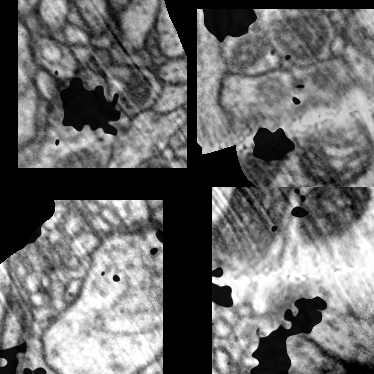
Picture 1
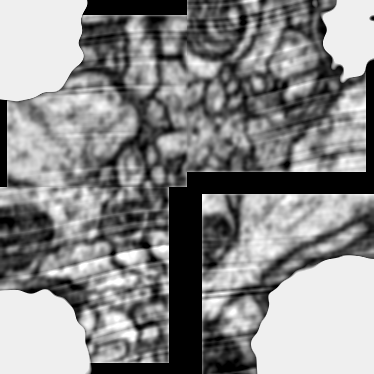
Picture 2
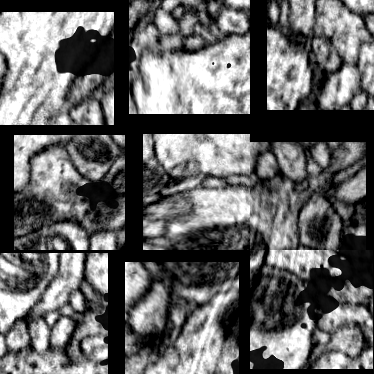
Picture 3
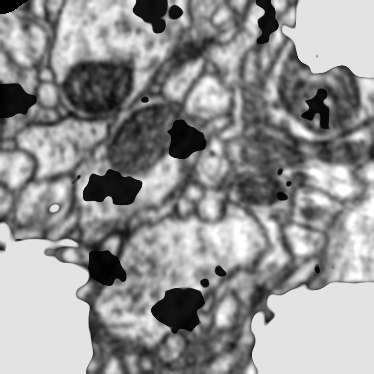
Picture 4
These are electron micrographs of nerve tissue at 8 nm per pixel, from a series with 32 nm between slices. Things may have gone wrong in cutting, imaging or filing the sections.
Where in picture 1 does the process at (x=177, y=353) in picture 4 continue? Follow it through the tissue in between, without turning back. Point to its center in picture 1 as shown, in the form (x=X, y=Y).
(x=84, y=243)

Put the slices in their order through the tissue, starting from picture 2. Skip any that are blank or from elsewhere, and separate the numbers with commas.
2, 1, 3, 4

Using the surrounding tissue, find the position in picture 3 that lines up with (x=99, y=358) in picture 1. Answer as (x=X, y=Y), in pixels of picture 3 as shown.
(x=185, y=150)

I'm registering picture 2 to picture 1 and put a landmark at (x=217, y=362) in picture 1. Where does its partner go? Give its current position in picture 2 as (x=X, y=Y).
(x=230, y=101)

